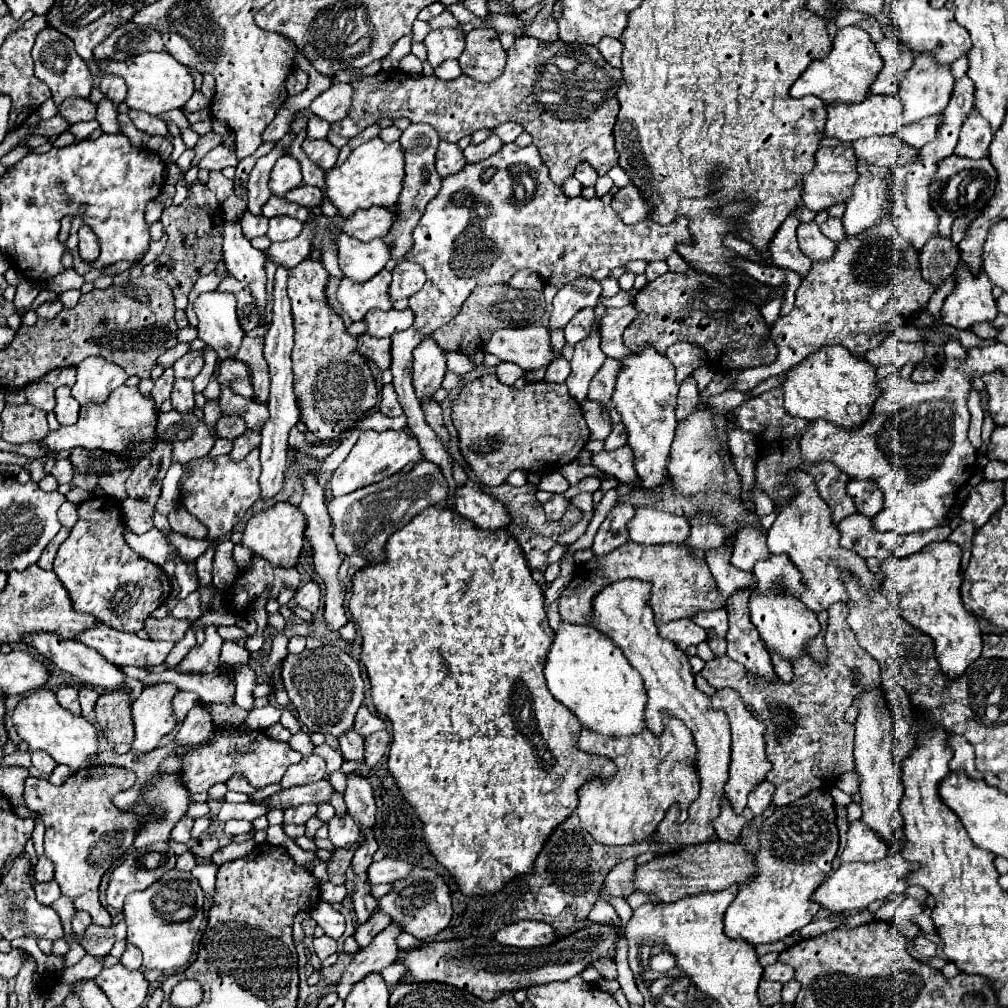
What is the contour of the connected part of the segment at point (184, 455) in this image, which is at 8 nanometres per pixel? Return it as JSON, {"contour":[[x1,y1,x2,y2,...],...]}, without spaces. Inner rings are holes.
{"contour":[[177,410,159,414,157,436,173,446,173,462,181,464,207,456,217,440,217,432,211,430,203,420,193,418,193,412,181,414]]}

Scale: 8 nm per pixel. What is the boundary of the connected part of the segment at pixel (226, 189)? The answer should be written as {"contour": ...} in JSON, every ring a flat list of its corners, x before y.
{"contour":[[209,172,207,188,209,188,211,192,215,192,217,202,223,204,223,202,233,194,233,180,225,178,221,172]]}

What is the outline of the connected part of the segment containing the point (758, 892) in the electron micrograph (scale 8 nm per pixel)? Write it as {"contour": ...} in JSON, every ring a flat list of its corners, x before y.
{"contour":[[811,792,811,796,795,800,795,804,777,808,775,814,765,820,759,838,761,850,755,856,759,874,751,884,739,888,737,898,725,912,725,936,745,940,751,946,777,942,815,918,819,906,811,904,809,898,831,872,839,844,831,794]]}

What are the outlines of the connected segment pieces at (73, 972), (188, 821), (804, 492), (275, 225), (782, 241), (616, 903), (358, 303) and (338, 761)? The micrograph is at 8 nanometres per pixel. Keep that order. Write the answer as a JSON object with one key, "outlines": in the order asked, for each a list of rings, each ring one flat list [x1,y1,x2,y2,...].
{"outlines":[[[83,958,69,970,63,970,61,982,73,984,73,982,81,982,87,978,95,978,101,970,103,970,103,958]],[[183,816,183,820,179,820,179,824,175,824,171,836,175,842,189,842,191,840,191,828,193,828,193,818,191,816]],[[789,472,789,480,795,486,797,494,783,506,777,508,777,520,767,532,767,546,773,554,787,554,791,564,799,570,801,582,805,584,805,592,799,596,801,602,815,612,827,610,835,602,849,602,847,590,843,586,843,572,849,572,853,578,857,578,859,588,865,594,877,592,881,586,881,580,877,580,875,574,871,574,865,566,865,560,861,556,855,556,855,552,839,546,839,530,831,524,831,510,823,500,819,500,815,482,807,472]],[[275,216,269,220,269,230,267,230,267,238,271,242,281,242,281,240,291,240,295,236,299,236,299,232,303,230,303,224,295,218,287,218,287,216]],[[791,212,785,222,781,224,779,232,775,234,775,238,769,244,769,252,771,258,777,266,787,268,797,272,801,278,805,278,811,270,811,260,807,260,807,256,803,256,803,252,797,246,797,238,795,238,795,230,799,226,799,218,795,212]],[[607,900,607,902,617,910,617,914,619,914,619,918,621,918,623,924,627,924,631,920,633,910,631,910,631,906,625,900]],[[381,270,375,278,369,282,353,282,349,278,341,280,341,286,337,290,337,298,343,304,343,310,349,314,353,322,363,320,363,316,371,308,391,310,391,298,389,298,389,284,391,284,391,272]],[[321,744,321,746,317,746,317,748,315,748,315,752,317,752,319,756,323,756,323,758,325,758,325,762,327,762,327,770,329,770,329,772,333,772,333,770,341,768,341,764,343,764,343,756,341,756,337,750,333,750,331,746]]]}

